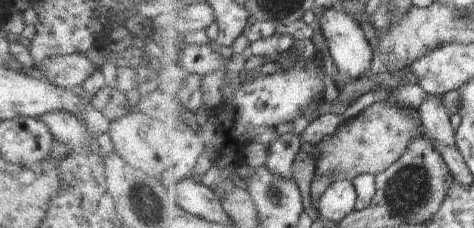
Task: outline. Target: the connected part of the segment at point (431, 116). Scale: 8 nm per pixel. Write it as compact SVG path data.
M432 95L419 107L428 136L435 142L450 147L458 146L457 133L451 124L450 111L437 95Z

